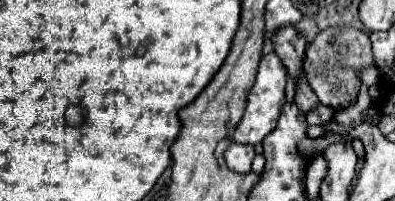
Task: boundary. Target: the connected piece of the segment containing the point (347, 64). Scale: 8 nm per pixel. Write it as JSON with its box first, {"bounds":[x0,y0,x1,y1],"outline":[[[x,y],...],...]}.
{"bounds":[305,27,375,111],"outline":[[[329,27],[315,35],[305,53],[305,75],[319,101],[335,111],[355,103],[361,89],[361,69],[375,67],[369,33],[357,27]]]}

